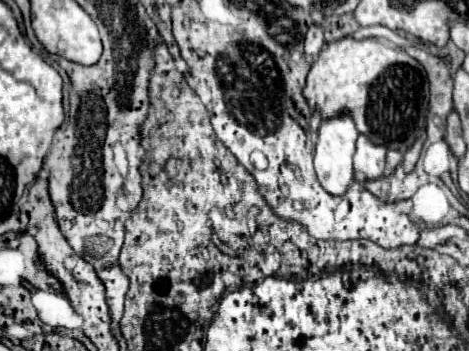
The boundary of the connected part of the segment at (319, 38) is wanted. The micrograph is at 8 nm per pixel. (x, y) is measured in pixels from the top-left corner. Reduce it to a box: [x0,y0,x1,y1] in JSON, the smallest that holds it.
[304,25,324,57]

